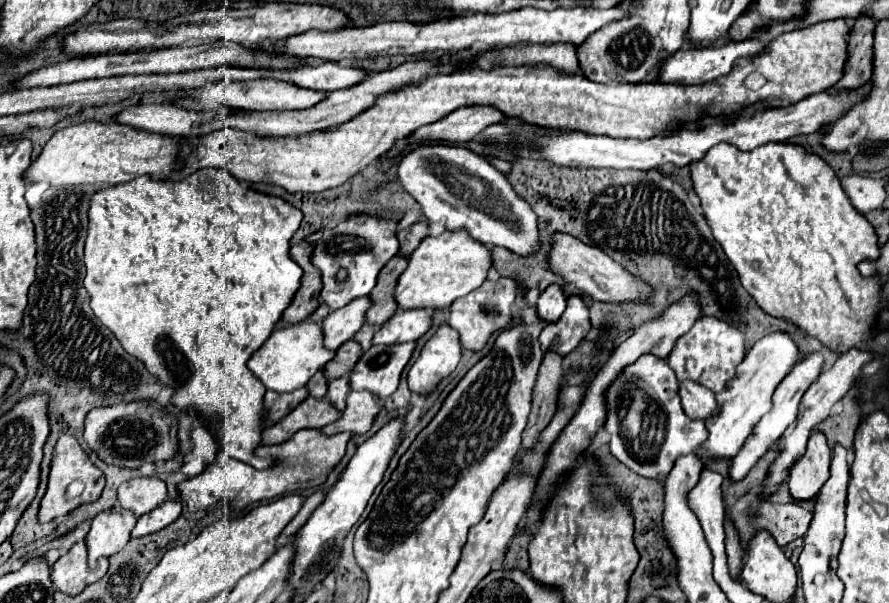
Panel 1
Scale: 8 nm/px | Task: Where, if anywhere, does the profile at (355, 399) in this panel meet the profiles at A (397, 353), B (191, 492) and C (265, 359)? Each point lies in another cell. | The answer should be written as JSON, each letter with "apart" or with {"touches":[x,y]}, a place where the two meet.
{"A":{"touches":[370,393]},"B":{"touches":[345,431]},"C":"apart"}

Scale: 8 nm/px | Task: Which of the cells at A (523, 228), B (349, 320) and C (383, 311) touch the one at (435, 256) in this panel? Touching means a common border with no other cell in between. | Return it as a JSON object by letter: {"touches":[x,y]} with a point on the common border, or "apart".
{"A":{"touches":[463,230]},"B":"apart","C":{"touches":[398,280]}}

